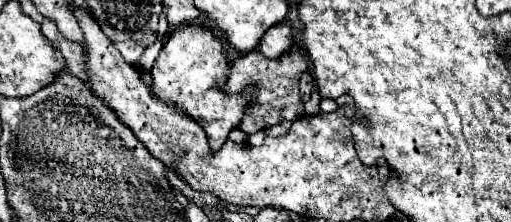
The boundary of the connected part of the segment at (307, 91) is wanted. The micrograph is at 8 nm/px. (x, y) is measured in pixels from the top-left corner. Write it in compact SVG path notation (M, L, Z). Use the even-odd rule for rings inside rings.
M305 72L305 74L301 76L301 80L299 80L299 90L301 90L301 100L303 100L303 102L307 102L307 100L309 100L313 86L315 86L313 76L311 76L309 72Z

